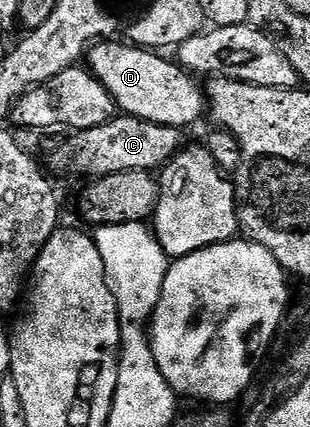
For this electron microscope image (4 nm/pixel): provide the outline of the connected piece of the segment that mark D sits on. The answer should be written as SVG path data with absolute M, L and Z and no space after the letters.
M102 40L88 51L87 66L103 84L103 88L107 88L107 92L111 92L114 102L117 103L118 111L155 124L188 128L200 120L201 114L203 118L207 110L207 102L203 97L202 87L200 85L197 87L193 83L196 81L176 61L168 62L165 58L168 57L151 50L142 50L141 47L125 40Z

